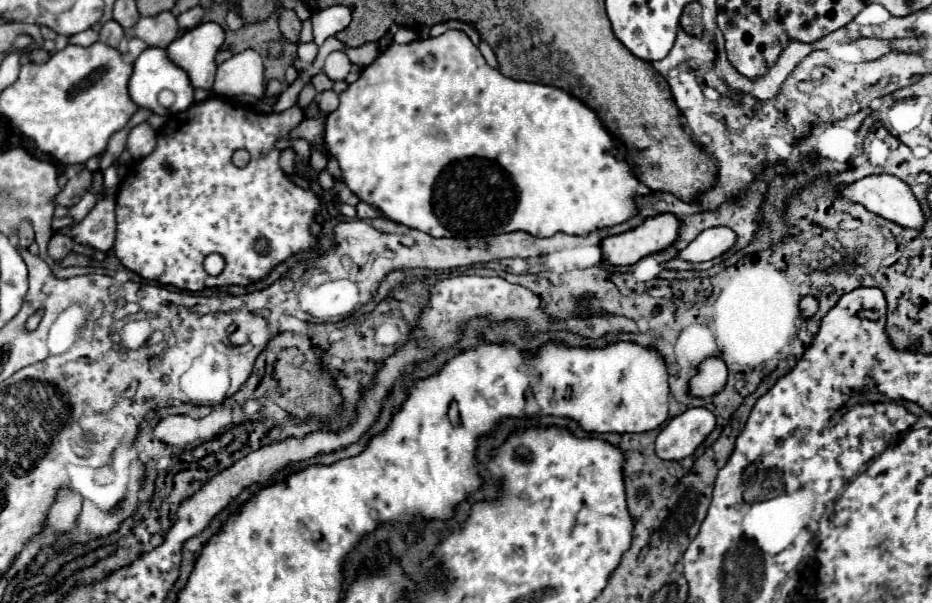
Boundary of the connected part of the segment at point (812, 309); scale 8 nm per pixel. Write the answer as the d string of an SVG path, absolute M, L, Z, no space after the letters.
M804 296L800 300L800 312L802 312L802 318L812 318L818 312L818 298Z

